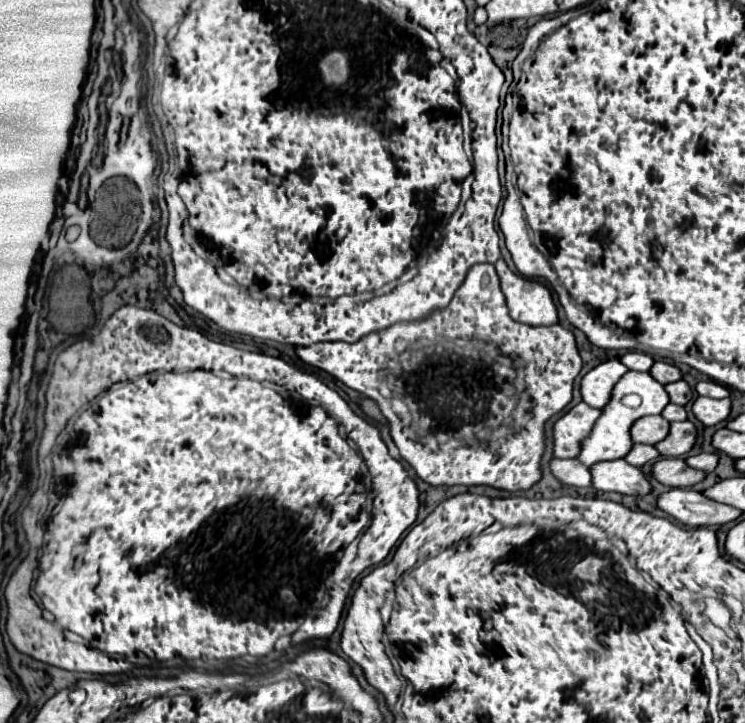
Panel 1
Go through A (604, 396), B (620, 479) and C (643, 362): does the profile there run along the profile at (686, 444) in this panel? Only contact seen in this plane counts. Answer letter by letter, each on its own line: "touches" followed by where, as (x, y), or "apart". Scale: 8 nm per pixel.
A: apart
B: apart
C: apart

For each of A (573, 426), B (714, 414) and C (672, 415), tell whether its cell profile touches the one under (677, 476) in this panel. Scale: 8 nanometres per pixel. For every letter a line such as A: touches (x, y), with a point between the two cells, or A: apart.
A: apart
B: apart
C: apart

